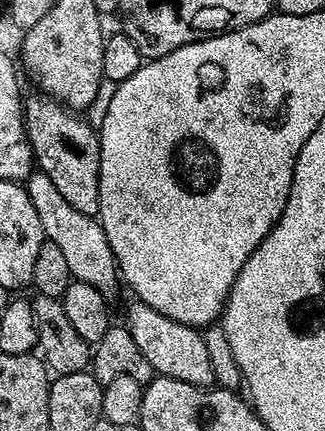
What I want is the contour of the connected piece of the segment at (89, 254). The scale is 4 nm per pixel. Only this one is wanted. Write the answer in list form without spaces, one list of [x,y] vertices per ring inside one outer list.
[[[34,172],[29,175],[24,187],[31,196],[31,204],[35,204],[35,212],[39,215],[39,224],[43,224],[47,241],[63,251],[73,279],[91,284],[91,288],[99,288],[99,292],[103,292],[107,299],[116,299],[117,282],[119,286],[117,261],[111,252],[111,244],[107,244],[107,236],[100,221],[94,215],[71,208],[71,204],[67,204],[67,196],[61,195],[59,188],[55,188],[51,176]]]

